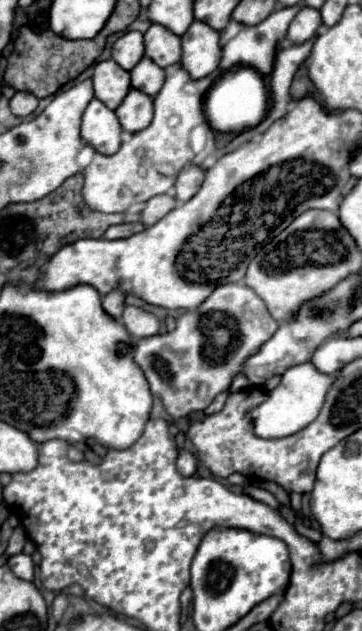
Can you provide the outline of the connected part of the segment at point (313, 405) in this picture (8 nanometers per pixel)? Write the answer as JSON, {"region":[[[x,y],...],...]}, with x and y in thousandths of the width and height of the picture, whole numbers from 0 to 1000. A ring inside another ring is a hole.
{"region":[[[818,577],[812,583],[796,583],[779,593],[779,605],[740,621],[740,631],[696,650],[696,669],[702,681],[724,694],[785,694],[801,691],[834,678],[845,678],[884,653],[901,621],[912,618],[912,609],[923,609],[928,596],[878,590],[867,577]]]}

